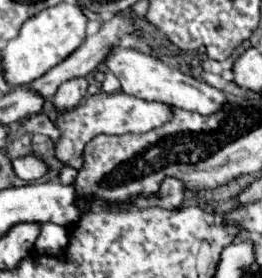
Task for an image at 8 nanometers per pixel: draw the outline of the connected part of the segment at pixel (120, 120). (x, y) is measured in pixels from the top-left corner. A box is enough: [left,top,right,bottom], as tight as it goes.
[55,93,171,169]

